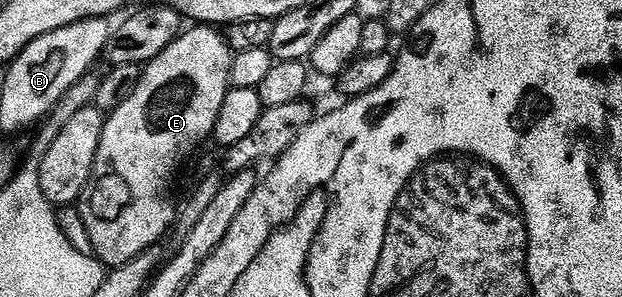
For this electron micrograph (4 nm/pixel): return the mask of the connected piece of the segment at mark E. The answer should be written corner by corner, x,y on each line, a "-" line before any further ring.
194,25
194,28
183,30
174,42
168,45
168,49
164,49
164,53
157,55
153,61
145,64
142,80
136,85
136,89
132,93
132,97
128,97
128,101
124,101
115,111
109,112
106,124
104,125
104,133
100,137
100,149
96,153
96,161
94,162
94,175
90,178
90,186
88,194
81,200
82,207
82,223
86,226
86,235
90,238
93,254
101,259
107,268
113,269
119,267
121,263
132,261
140,253
147,251
148,248
159,244
162,240
162,234
169,232
176,222
176,203
174,207
174,174
182,167
182,162
201,145
205,139
209,140
214,133
216,125
216,117
220,117
220,105
224,105
224,97
230,92
231,80
230,69
233,65
234,55
232,48
228,42
227,36
222,35
221,30
215,29
210,25

